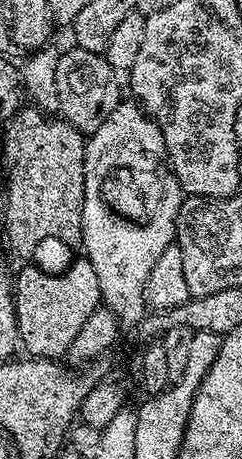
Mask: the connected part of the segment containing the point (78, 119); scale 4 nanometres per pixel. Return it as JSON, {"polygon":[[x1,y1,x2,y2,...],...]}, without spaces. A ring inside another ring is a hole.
{"polygon":[[75,46,63,56,60,55,56,63,56,82,63,120,68,121,76,130,88,137,94,131,98,131,112,111,121,104,122,87,118,77,118,71,101,53]]}

